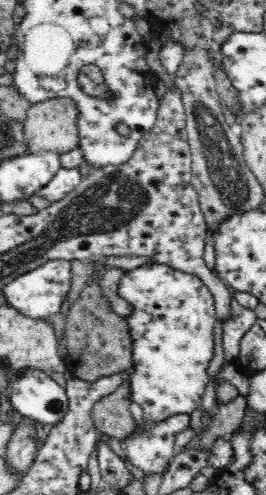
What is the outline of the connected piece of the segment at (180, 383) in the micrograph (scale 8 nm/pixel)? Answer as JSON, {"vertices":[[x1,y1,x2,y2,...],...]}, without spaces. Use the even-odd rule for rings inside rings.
{"vertices":[[147,263,143,264,133,270,129,270,121,276,118,293,120,298,124,298,128,304,132,305,133,312,128,315,125,320,129,326,129,334,132,338,132,355,133,355,133,366,134,372,132,372,131,382,131,393,132,401,138,403,142,409,144,409,144,417,148,422,159,423,166,418,188,414,191,415,197,407,201,404,202,394,209,384,209,377,207,374,210,361,214,355,214,325,217,324,217,314,215,311,215,300,213,294,209,290,203,280,200,280,200,276,190,274,189,272,182,272,168,266,167,264,160,263]]}

